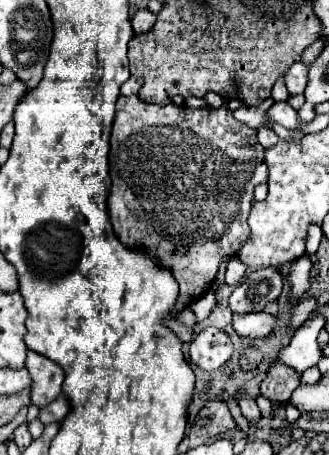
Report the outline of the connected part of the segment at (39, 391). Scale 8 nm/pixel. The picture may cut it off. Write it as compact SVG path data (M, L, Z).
M27 350L27 360L25 368L33 376L33 392L31 392L31 404L35 406L45 406L53 402L61 394L61 384L63 384L63 370L59 364L53 360Z

